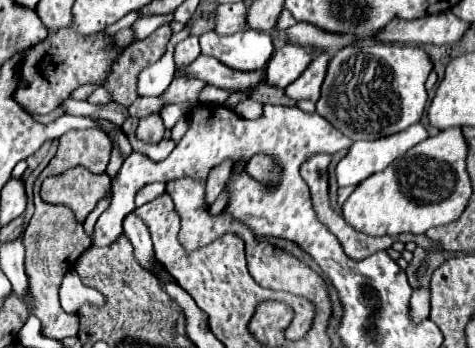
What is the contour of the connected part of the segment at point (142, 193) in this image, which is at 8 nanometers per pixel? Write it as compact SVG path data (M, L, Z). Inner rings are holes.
M155 182L145 185L135 195L135 206L143 206L147 202L151 202L153 198L157 198L159 195L166 191L166 184Z

